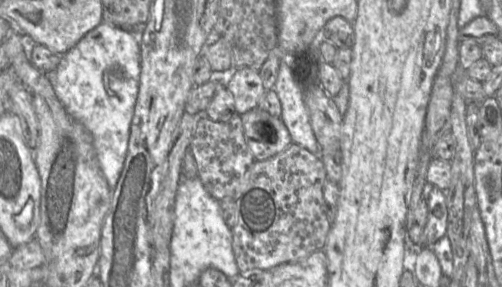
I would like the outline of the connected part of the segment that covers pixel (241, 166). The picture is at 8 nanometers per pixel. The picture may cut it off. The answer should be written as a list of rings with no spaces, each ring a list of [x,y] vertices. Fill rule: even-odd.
[[[234,114],[226,121],[213,121],[205,115],[199,116],[188,150],[195,159],[198,177],[208,193],[218,201],[225,197],[237,201],[243,190],[245,174],[255,161],[245,140],[241,115]]]

